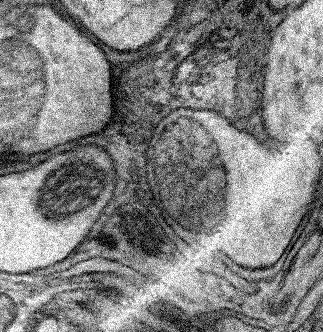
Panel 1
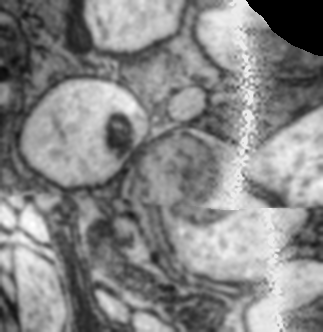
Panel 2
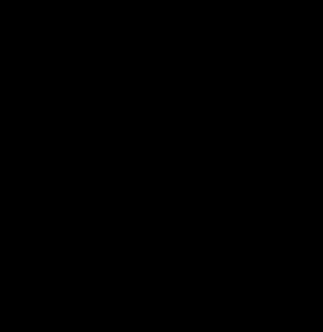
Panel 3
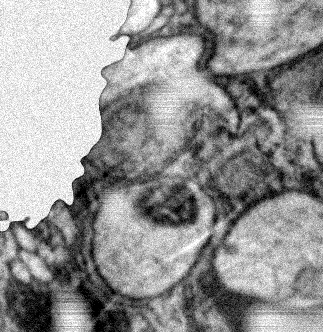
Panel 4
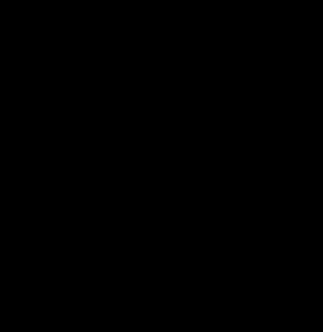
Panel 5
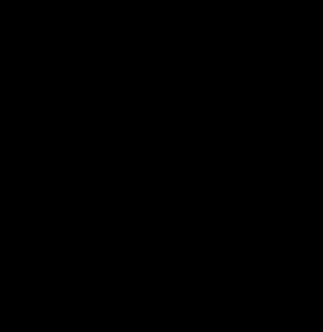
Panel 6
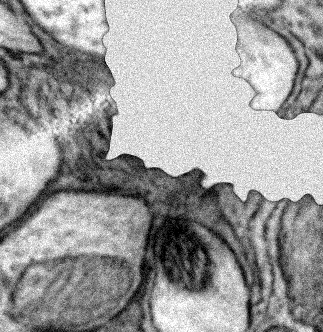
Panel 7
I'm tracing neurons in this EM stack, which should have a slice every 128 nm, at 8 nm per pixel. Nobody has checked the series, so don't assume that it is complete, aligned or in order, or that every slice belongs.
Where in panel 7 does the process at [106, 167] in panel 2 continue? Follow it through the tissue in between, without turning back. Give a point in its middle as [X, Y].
[199, 304]

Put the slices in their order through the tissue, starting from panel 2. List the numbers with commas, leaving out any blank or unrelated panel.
2, 4, 1, 7

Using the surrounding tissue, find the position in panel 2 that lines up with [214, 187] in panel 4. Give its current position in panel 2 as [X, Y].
[144, 98]

